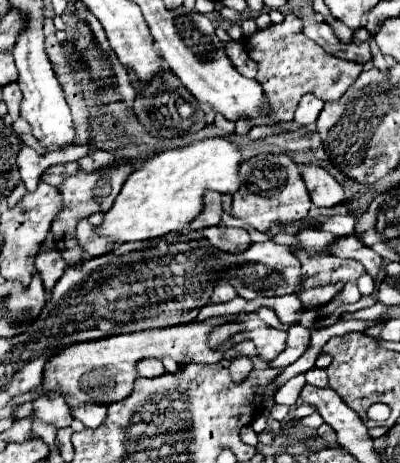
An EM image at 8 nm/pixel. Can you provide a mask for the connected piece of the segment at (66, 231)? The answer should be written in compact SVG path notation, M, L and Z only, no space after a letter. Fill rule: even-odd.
M117 157L117 161L113 165L107 165L107 167L101 167L101 169L95 169L91 173L87 171L79 171L75 177L67 177L61 185L59 185L59 191L63 193L63 209L59 211L59 215L55 217L53 225L51 225L51 233L55 237L55 247L61 251L61 257L65 259L67 265L75 265L75 263L81 263L83 261L83 249L75 243L75 225L79 219L83 217L89 217L91 213L95 211L107 211L111 209L115 197L119 195L121 191L121 185L125 183L127 175L135 169L135 165L131 161L125 161L123 157Z

